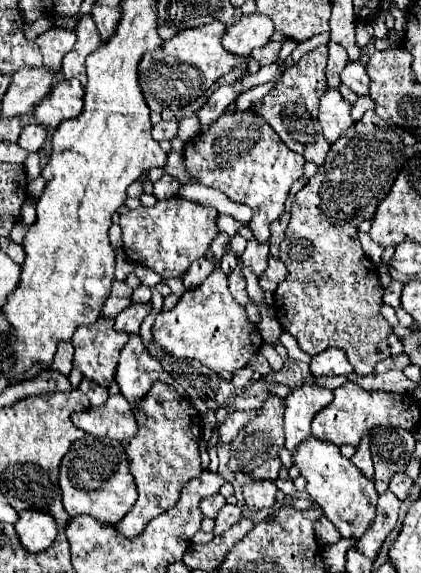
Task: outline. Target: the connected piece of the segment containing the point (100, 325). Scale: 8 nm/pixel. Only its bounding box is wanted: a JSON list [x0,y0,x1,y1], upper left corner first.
[73,320,127,388]

